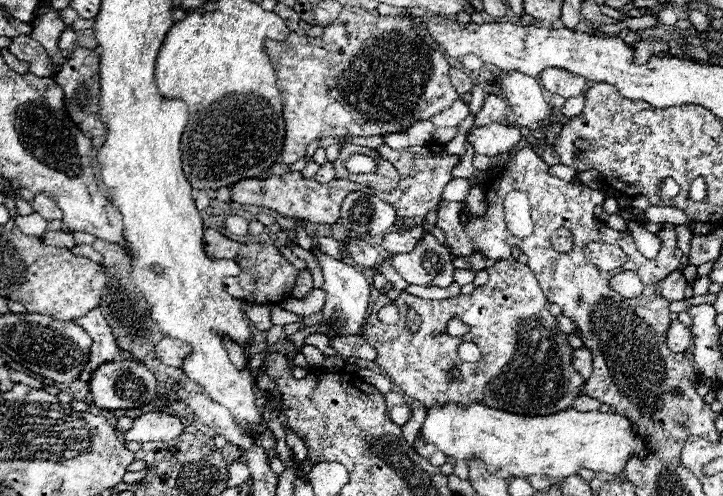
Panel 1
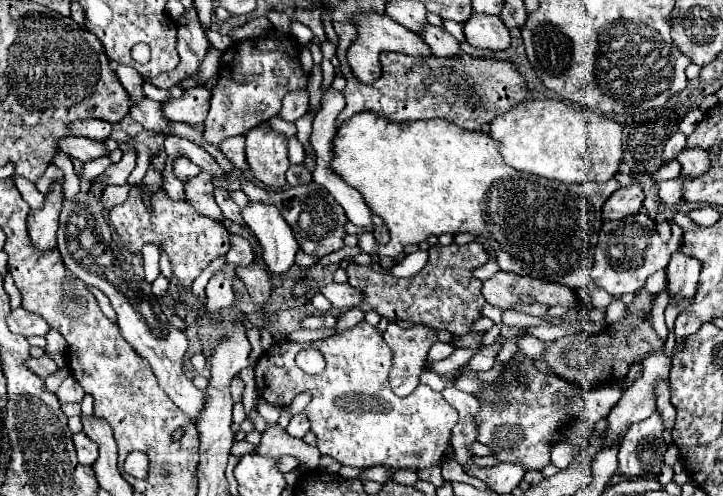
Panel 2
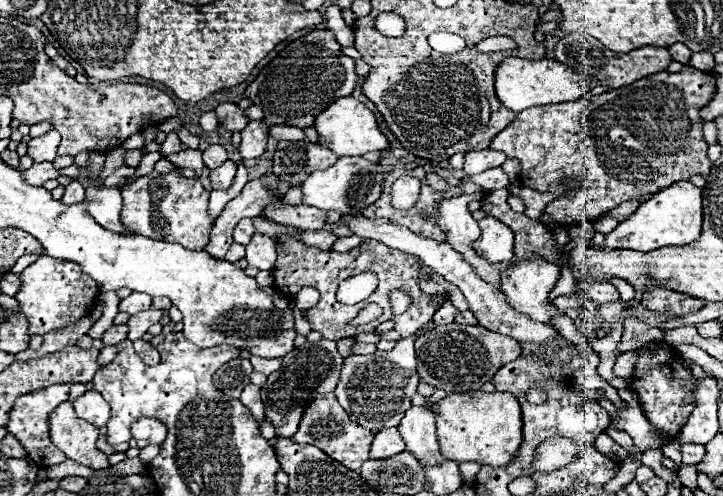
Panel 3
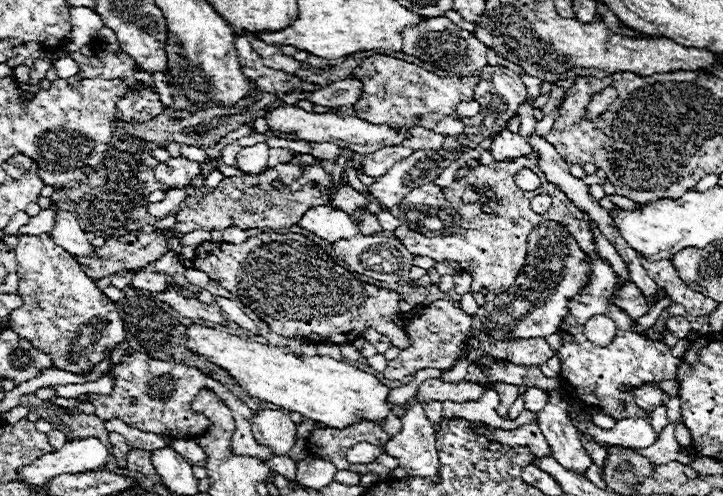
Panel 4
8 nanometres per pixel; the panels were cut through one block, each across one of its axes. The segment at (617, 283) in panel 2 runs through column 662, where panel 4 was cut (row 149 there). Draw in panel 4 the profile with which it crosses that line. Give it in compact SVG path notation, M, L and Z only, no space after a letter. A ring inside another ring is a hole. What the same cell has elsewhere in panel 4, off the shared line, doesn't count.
M254 144L242 148L236 154L236 166L244 172L260 172L268 160L268 150L270 148L266 144Z

